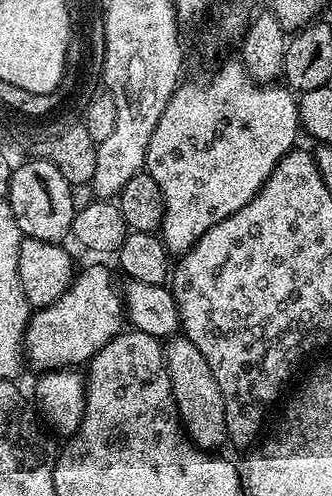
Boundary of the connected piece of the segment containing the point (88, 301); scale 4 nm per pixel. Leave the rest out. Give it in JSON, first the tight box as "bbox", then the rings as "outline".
{"bbox":[23,267,127,372],"outline":[[[89,267],[86,271],[78,270],[73,279],[73,284],[68,287],[68,289],[63,293],[63,297],[59,297],[59,301],[55,301],[51,305],[42,307],[40,309],[34,310],[32,312],[29,327],[25,330],[25,342],[23,344],[23,355],[27,360],[28,366],[29,363],[33,367],[39,368],[42,372],[55,371],[57,368],[72,368],[73,363],[81,363],[81,365],[88,364],[89,360],[93,358],[93,355],[99,350],[103,349],[103,345],[107,345],[107,341],[111,341],[117,335],[120,335],[123,330],[123,324],[126,322],[127,316],[125,313],[125,300],[123,298],[122,288],[119,286],[119,283],[116,283],[113,280],[113,275],[105,267]]]}

